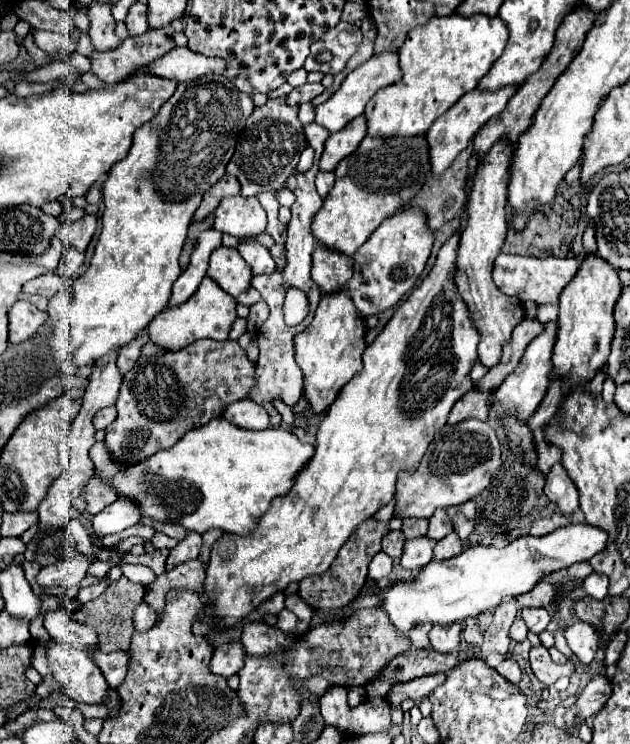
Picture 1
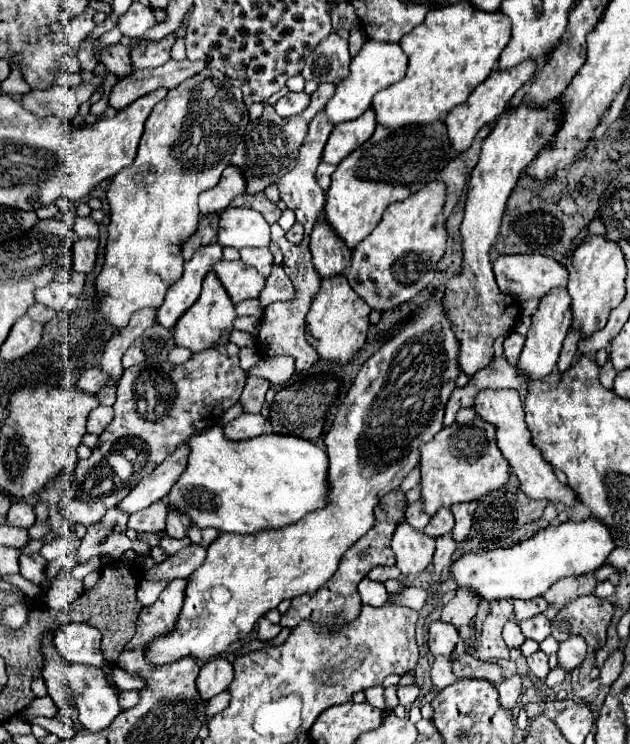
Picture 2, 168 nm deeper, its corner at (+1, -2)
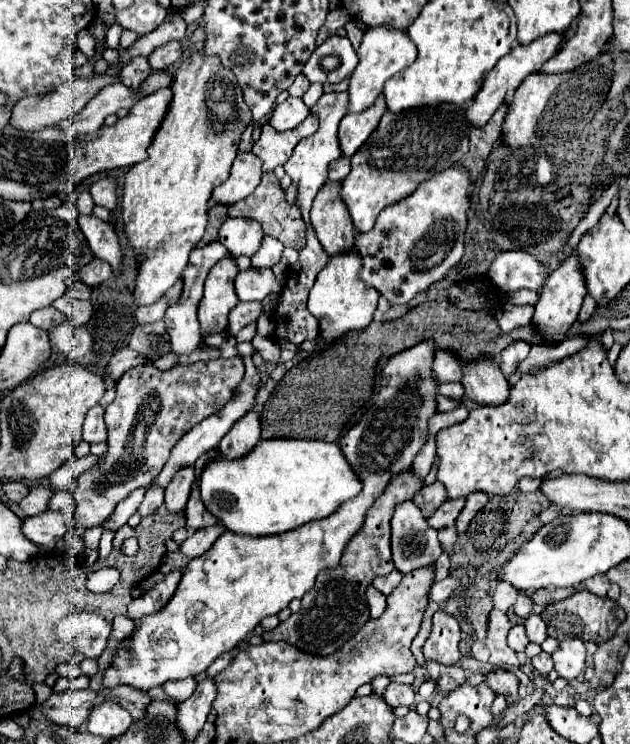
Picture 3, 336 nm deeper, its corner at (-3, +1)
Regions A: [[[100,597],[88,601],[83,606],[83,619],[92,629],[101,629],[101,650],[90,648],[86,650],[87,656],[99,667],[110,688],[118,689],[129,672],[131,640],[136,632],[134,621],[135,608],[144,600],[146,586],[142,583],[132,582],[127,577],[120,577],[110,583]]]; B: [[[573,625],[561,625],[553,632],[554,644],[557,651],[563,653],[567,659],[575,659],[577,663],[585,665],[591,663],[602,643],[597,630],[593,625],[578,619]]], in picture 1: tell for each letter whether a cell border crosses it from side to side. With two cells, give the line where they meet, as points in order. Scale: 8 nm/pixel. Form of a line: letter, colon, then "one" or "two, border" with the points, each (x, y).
A: two, border (100, 650), (107, 653), (120, 649), (127, 650)
B: two, border (565, 625), (563, 636), (574, 658)

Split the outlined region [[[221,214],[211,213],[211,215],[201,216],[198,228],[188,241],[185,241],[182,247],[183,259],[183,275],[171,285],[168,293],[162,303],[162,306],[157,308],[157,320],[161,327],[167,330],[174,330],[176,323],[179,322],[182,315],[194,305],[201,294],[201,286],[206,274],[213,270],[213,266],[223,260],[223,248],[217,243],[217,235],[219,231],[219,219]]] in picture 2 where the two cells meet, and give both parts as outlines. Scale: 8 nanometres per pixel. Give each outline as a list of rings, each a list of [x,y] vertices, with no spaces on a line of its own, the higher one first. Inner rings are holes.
[[[218,213],[201,216],[196,232],[183,244],[182,255],[185,262],[190,261],[200,248],[217,242],[220,216]]]
[[[216,242],[200,248],[190,261],[185,262],[183,275],[171,285],[162,306],[157,308],[157,320],[161,327],[174,330],[182,315],[200,297],[206,274],[221,260],[223,248]]]

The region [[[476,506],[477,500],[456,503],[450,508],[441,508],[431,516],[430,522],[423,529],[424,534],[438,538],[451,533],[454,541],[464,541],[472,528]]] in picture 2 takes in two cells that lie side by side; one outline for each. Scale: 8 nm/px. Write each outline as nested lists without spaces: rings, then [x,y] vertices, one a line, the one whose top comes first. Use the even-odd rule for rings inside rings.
[[[477,500],[456,503],[456,505],[450,506],[449,509],[452,510],[455,520],[454,528],[451,532],[454,541],[462,542],[468,538],[476,506]]]
[[[441,508],[435,515],[431,516],[430,522],[424,527],[423,532],[429,537],[438,538],[452,532],[455,520],[452,510]]]

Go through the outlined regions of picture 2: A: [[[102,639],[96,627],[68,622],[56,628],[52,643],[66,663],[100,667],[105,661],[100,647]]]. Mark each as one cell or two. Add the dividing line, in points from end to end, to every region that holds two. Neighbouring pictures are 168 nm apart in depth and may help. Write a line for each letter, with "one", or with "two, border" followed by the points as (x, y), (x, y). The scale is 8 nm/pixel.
A: one

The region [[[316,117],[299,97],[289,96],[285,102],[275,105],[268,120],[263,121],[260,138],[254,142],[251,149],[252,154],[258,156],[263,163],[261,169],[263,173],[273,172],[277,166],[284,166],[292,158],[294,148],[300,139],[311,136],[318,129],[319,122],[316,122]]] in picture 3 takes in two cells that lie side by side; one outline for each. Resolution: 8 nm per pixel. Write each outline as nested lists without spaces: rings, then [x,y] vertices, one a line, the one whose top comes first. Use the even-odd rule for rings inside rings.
[[[289,96],[285,102],[275,105],[268,121],[276,131],[291,131],[292,128],[298,127],[309,113],[311,109],[304,104],[302,98]]]
[[[309,113],[298,127],[285,132],[276,131],[268,120],[263,121],[260,138],[254,142],[251,149],[252,154],[258,156],[263,163],[261,169],[263,173],[273,172],[277,166],[284,166],[292,158],[294,148],[300,139],[311,136],[318,129],[319,122],[316,122],[316,117]]]

